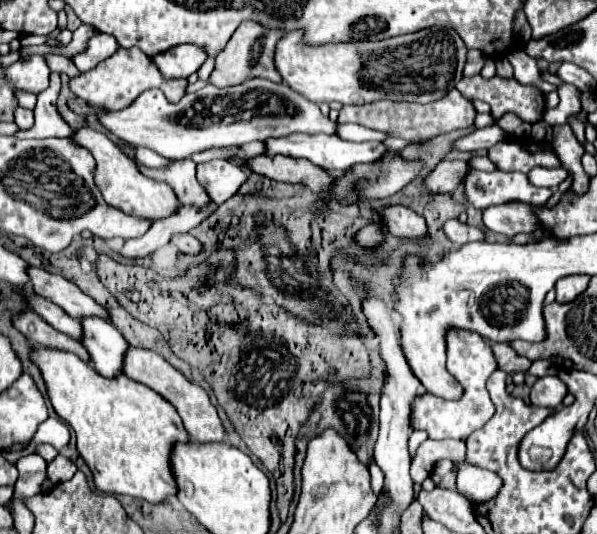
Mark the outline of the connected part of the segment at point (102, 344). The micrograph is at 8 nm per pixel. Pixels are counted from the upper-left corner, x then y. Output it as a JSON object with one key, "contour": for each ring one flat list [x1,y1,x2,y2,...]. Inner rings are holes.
{"contour":[[98,317,82,319,82,345,88,349,94,369,104,377,116,377,122,373,122,357,130,347,128,341,114,329,110,321]]}

